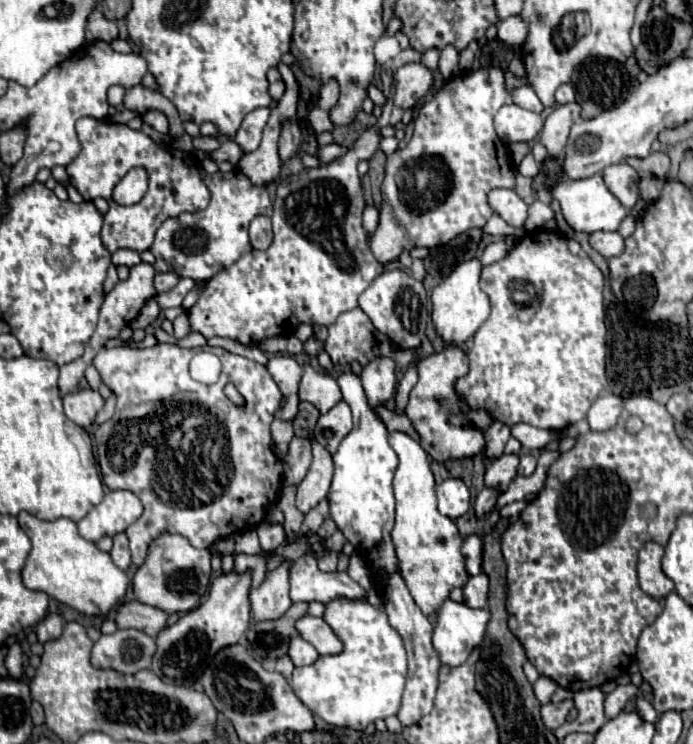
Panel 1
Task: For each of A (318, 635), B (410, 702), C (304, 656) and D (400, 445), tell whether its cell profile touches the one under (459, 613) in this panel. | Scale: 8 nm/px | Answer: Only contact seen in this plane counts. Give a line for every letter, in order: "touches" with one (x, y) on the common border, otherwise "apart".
A: apart
B: touches (433, 647)
C: apart
D: touches (441, 605)

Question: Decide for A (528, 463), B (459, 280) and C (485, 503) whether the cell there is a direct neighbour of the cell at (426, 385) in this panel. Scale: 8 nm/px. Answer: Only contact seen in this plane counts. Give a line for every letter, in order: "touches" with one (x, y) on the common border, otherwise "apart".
A: apart
B: touches (456, 344)
C: apart

